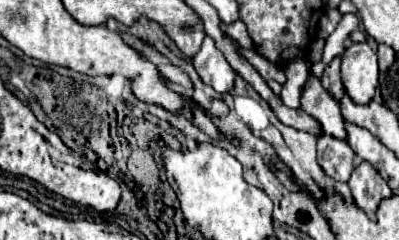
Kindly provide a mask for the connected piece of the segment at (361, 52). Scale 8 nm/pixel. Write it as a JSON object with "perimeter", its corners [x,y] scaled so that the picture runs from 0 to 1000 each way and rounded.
{"perimeter":[[[882,183],[857,233],[857,342],[867,392],[897,433],[917,433],[937,408],[947,358],[947,242],[917,183]]]}

